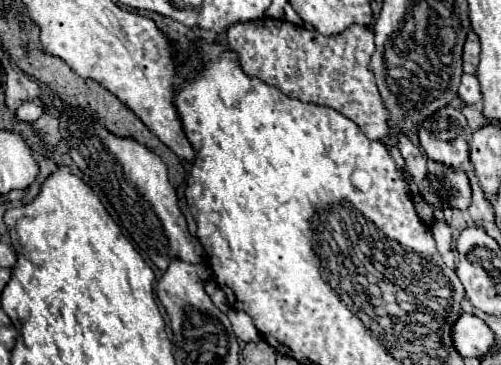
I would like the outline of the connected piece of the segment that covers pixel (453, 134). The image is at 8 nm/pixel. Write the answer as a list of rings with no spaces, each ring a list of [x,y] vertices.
[[[453,105],[441,107],[437,113],[427,117],[419,131],[419,145],[429,159],[443,163],[451,169],[461,169],[469,159],[469,143],[465,141],[467,119]]]

